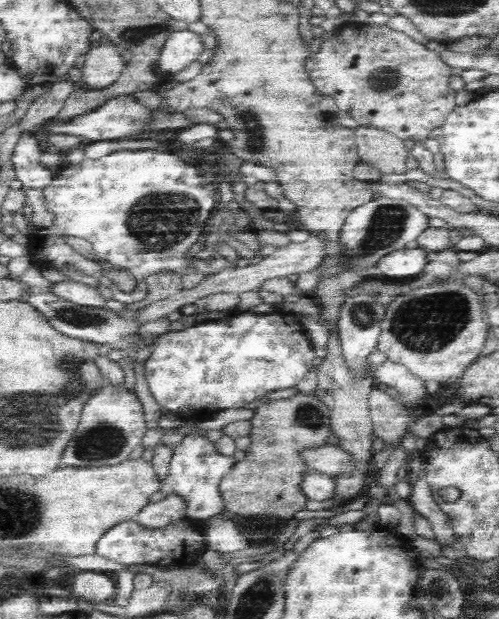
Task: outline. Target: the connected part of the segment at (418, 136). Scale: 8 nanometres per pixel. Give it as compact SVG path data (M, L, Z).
M350 23L344 30L325 40L319 52L307 58L306 72L316 91L332 96L340 112L348 112L360 126L374 127L396 135L404 141L423 141L431 130L441 127L453 110L456 91L450 88L451 67L436 52L416 42L410 35L392 30L388 25Z

